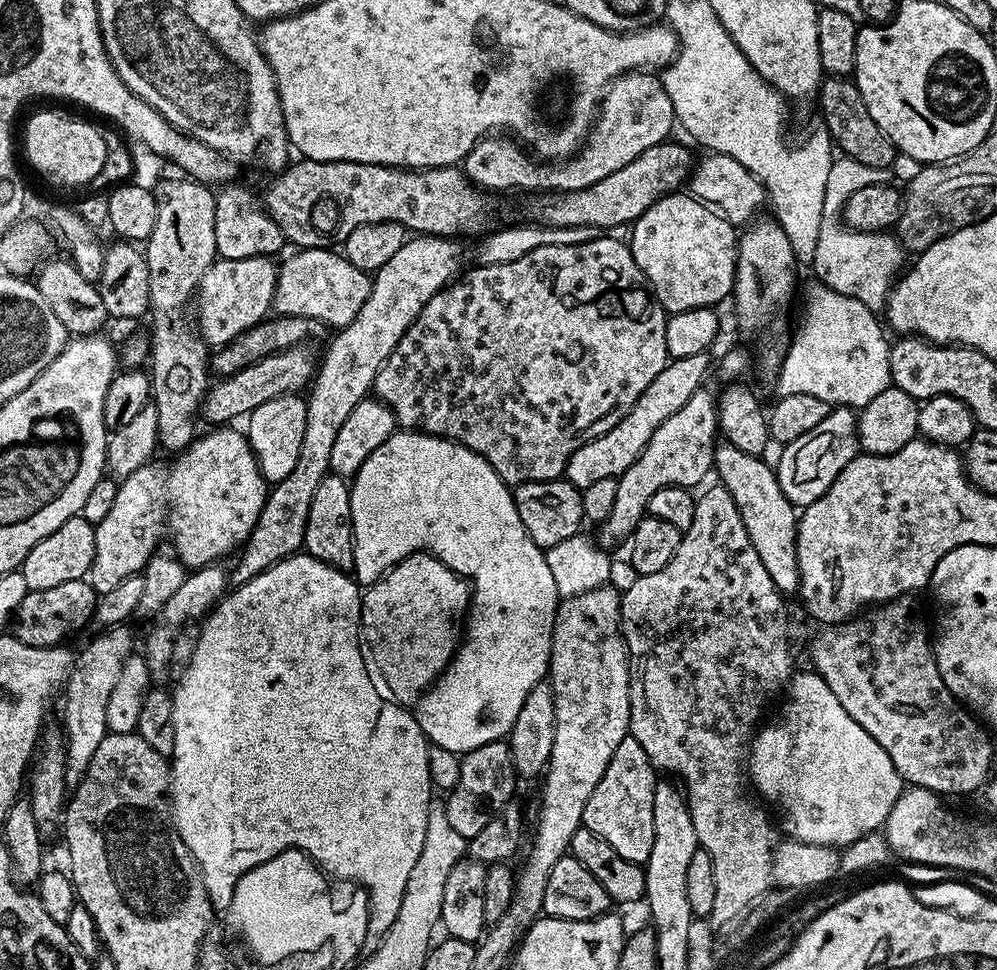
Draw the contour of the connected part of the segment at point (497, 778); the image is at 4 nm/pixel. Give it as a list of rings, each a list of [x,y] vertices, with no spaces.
[[[504,740],[486,742],[474,750],[459,757],[460,769],[456,772],[456,785],[452,793],[446,796],[446,815],[454,830],[468,841],[479,834],[485,826],[513,799],[512,791],[516,788],[518,777],[512,766],[512,752]]]

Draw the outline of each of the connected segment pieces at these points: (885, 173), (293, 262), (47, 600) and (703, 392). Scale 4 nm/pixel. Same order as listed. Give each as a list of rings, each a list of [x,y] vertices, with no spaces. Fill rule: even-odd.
[[[845,156],[837,157],[827,177],[826,193],[824,195],[824,212],[818,246],[812,270],[821,283],[837,290],[840,294],[858,298],[872,311],[881,311],[887,305],[887,298],[891,292],[896,273],[902,264],[903,247],[900,242],[889,233],[858,232],[849,228],[842,221],[841,212],[850,195],[865,186],[883,184],[893,181],[895,171],[892,168],[865,166],[862,162],[855,162]]]
[[[301,248],[293,251],[293,256],[285,264],[279,265],[276,273],[276,299],[274,312],[276,316],[301,316],[316,321],[317,325],[329,324],[332,330],[345,328],[362,310],[362,302],[370,298],[372,276],[358,270],[344,255],[332,248]]]
[[[87,579],[62,582],[62,586],[50,586],[50,590],[28,592],[14,621],[15,635],[22,642],[39,648],[50,648],[65,643],[67,636],[80,632],[88,623],[93,623],[98,597]]]
[[[700,387],[678,410],[678,414],[670,414],[658,430],[654,430],[654,438],[642,450],[638,462],[630,466],[618,478],[618,495],[614,497],[614,506],[610,506],[610,514],[598,526],[600,538],[598,544],[605,550],[613,550],[625,543],[631,537],[632,531],[638,526],[638,522],[648,511],[650,498],[658,490],[666,486],[678,486],[679,488],[695,489],[695,484],[703,485],[704,479],[710,476],[714,465],[714,450],[718,443],[718,429],[720,415],[716,412],[718,400],[715,395],[707,392],[707,387]]]

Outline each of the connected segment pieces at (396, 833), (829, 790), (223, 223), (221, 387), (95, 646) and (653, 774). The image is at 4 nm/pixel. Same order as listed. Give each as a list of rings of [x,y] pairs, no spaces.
[[[307,554],[287,556],[285,560],[271,564],[265,572],[225,595],[215,611],[207,617],[203,625],[205,628],[200,632],[200,641],[196,649],[191,649],[190,659],[183,669],[184,677],[172,692],[174,754],[170,760],[170,799],[176,829],[196,859],[196,867],[200,870],[213,909],[228,909],[230,898],[234,898],[234,886],[238,886],[241,876],[245,876],[249,870],[262,866],[262,862],[288,848],[299,848],[329,877],[352,880],[367,892],[368,933],[363,951],[370,953],[380,945],[402,906],[402,893],[406,890],[406,881],[410,879],[410,870],[414,870],[414,862],[418,862],[418,854],[422,854],[422,842],[426,842],[426,814],[430,810],[434,792],[432,768],[428,765],[430,745],[424,737],[422,726],[407,707],[401,706],[383,691],[380,693],[368,673],[370,664],[362,647],[360,627],[361,595],[361,585],[349,573],[339,572],[334,566]]]
[[[797,671],[786,689],[787,696],[788,701],[780,708],[780,720],[765,723],[753,735],[746,761],[751,787],[776,804],[780,811],[779,823],[782,828],[784,823],[787,835],[794,840],[843,850],[856,839],[883,829],[890,810],[894,810],[894,802],[898,802],[906,787],[894,762],[890,762],[890,754],[886,754],[886,750],[882,750],[850,714],[846,714],[842,702],[838,702],[834,690],[826,686],[819,672]]]
[[[228,182],[216,192],[214,206],[214,242],[216,254],[221,260],[238,258],[258,258],[259,256],[275,257],[276,252],[286,248],[286,241],[278,222],[270,218],[264,208],[261,197],[237,182]]]
[[[311,343],[295,344],[281,352],[263,356],[253,364],[247,364],[242,370],[217,379],[204,393],[202,416],[212,426],[228,426],[239,418],[247,417],[262,402],[270,402],[270,398],[300,394],[311,385],[318,367],[318,352],[312,349]]]
[[[127,627],[109,628],[101,631],[97,640],[92,640],[80,650],[76,665],[68,676],[68,682],[62,689],[64,696],[64,730],[66,735],[66,776],[68,786],[74,786],[86,774],[86,766],[90,766],[90,758],[94,758],[94,750],[98,750],[102,738],[109,734],[106,726],[106,706],[110,702],[110,694],[118,677],[122,674],[122,666],[134,655],[132,636]]]
[[[630,734],[618,742],[618,750],[610,758],[610,766],[606,766],[606,774],[602,774],[598,786],[594,786],[594,794],[590,794],[590,802],[586,802],[583,827],[589,828],[602,842],[610,842],[617,854],[622,854],[626,862],[634,862],[641,866],[650,858],[650,846],[654,846],[654,794],[658,783],[657,769],[653,768],[650,758],[646,758],[646,750],[638,746],[636,739]]]

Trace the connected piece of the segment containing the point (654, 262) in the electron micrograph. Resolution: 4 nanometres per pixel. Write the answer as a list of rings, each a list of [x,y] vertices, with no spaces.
[[[673,194],[663,196],[646,214],[637,218],[631,225],[632,240],[630,247],[634,262],[648,279],[648,287],[663,306],[665,313],[671,314],[695,308],[711,308],[719,305],[719,300],[727,301],[732,295],[736,281],[736,245],[737,229],[716,211],[715,207],[704,204],[691,194]]]

